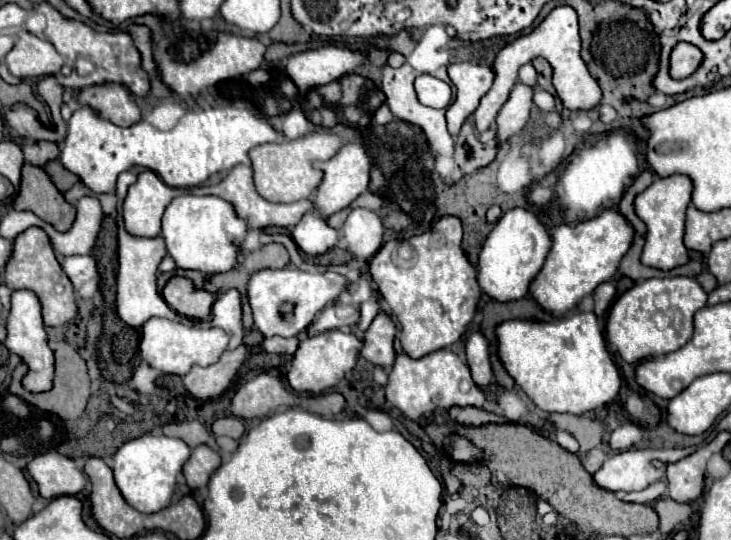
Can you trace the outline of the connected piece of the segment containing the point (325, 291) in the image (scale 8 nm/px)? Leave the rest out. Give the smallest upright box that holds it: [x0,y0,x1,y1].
[247,269,345,337]

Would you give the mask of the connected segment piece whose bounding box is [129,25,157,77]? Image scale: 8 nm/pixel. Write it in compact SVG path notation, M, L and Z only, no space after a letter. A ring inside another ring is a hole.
M129 25L129 33L133 39L133 45L141 53L141 69L145 69L151 77L157 73L155 61L153 61L153 47L151 47L151 31L143 25Z

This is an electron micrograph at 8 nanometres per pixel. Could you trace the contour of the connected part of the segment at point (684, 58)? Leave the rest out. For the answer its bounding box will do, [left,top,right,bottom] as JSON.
[669,43,701,79]

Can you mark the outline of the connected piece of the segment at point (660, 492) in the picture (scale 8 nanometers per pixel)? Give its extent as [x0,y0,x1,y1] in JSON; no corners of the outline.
[623,481,667,503]

